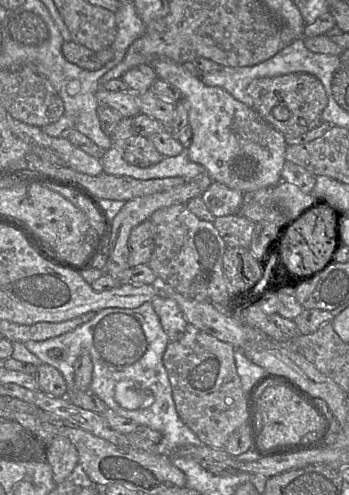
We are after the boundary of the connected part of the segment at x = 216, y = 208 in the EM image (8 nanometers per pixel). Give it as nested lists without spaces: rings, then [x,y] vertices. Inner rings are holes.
[[[213,182],[201,196],[207,209],[217,218],[239,213],[243,205],[243,193]]]

